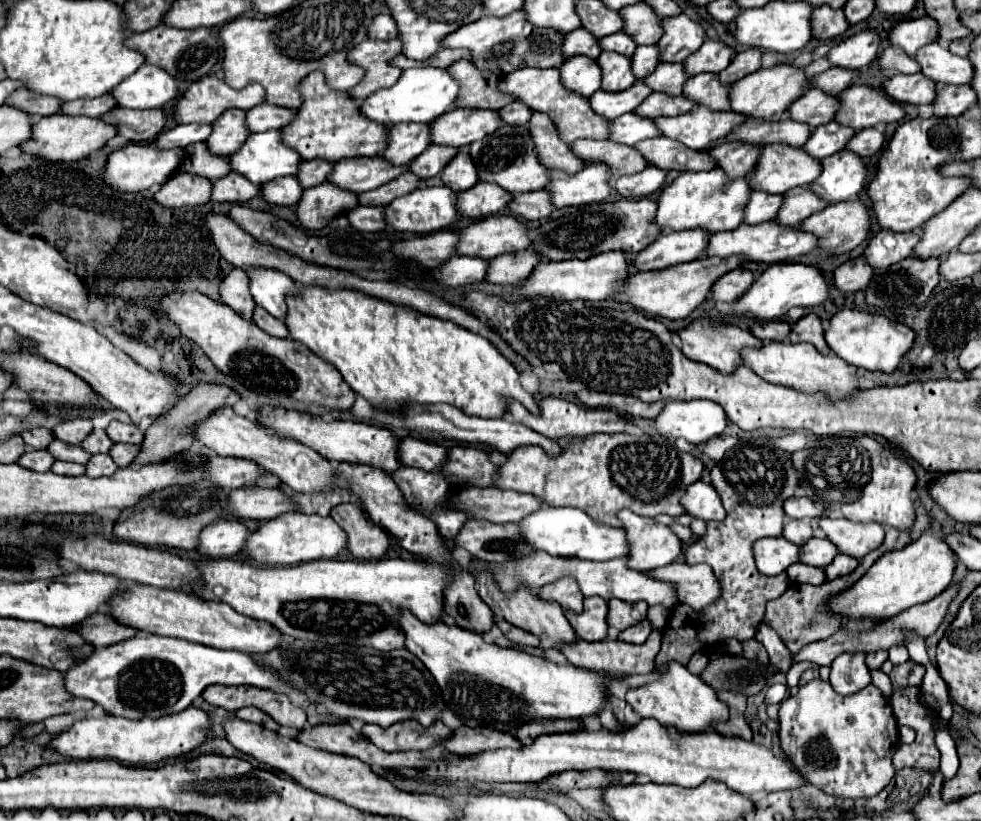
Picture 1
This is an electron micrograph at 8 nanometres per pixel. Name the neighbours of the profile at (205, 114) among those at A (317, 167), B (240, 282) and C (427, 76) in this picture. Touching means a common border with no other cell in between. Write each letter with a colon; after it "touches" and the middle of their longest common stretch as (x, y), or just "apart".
A: apart
B: apart
C: apart

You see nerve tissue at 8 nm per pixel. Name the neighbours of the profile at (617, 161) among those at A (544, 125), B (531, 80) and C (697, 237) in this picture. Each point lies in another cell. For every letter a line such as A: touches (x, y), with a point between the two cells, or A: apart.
A: touches (576, 156)
B: touches (588, 138)
C: apart

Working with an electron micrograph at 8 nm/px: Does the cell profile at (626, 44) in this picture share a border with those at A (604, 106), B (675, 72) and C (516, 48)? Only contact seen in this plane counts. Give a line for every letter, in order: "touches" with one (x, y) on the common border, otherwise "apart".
A: apart
B: apart
C: apart

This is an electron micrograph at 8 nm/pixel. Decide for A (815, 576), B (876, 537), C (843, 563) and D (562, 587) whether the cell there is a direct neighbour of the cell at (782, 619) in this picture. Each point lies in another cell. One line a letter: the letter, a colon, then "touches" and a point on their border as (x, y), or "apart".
A: touches (808, 583)
B: touches (875, 549)
C: touches (846, 573)
D: apart

